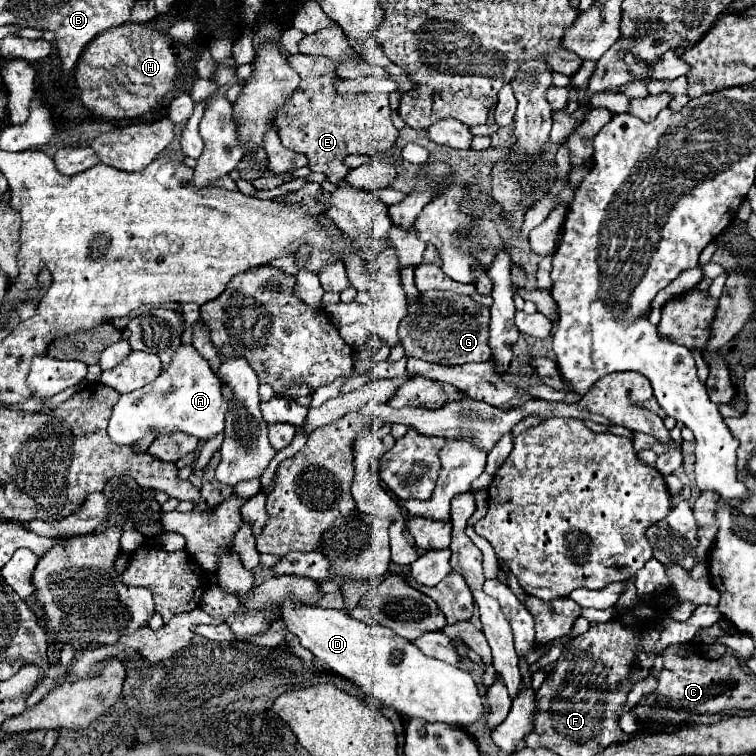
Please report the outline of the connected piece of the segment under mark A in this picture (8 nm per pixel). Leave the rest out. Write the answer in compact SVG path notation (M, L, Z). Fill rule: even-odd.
M181 341L169 367L163 369L153 383L121 395L113 407L107 431L117 445L135 443L151 429L155 435L165 431L183 431L201 441L209 441L223 431L225 413L227 401L221 397L221 381L215 377L203 355L191 343Z

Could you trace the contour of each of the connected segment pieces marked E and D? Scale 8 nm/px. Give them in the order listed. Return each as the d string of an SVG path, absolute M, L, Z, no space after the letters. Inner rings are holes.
M289 55L289 65L299 71L301 83L285 101L283 109L277 113L275 123L279 127L281 143L309 159L311 171L323 173L331 183L345 179L349 169L343 165L343 157L349 153L373 155L377 151L389 151L397 139L397 129L391 123L389 99L385 93L363 93L341 99L335 93L335 63L325 57L311 55ZM335 107L335 109L331 109ZM331 109L331 117L327 111Z
M285 601L281 617L289 631L299 637L301 645L329 669L355 683L367 699L379 701L383 707L397 711L405 719L465 727L489 713L485 697L479 693L479 687L467 671L427 657L417 645L391 629L365 625L339 609L321 609L297 601Z

